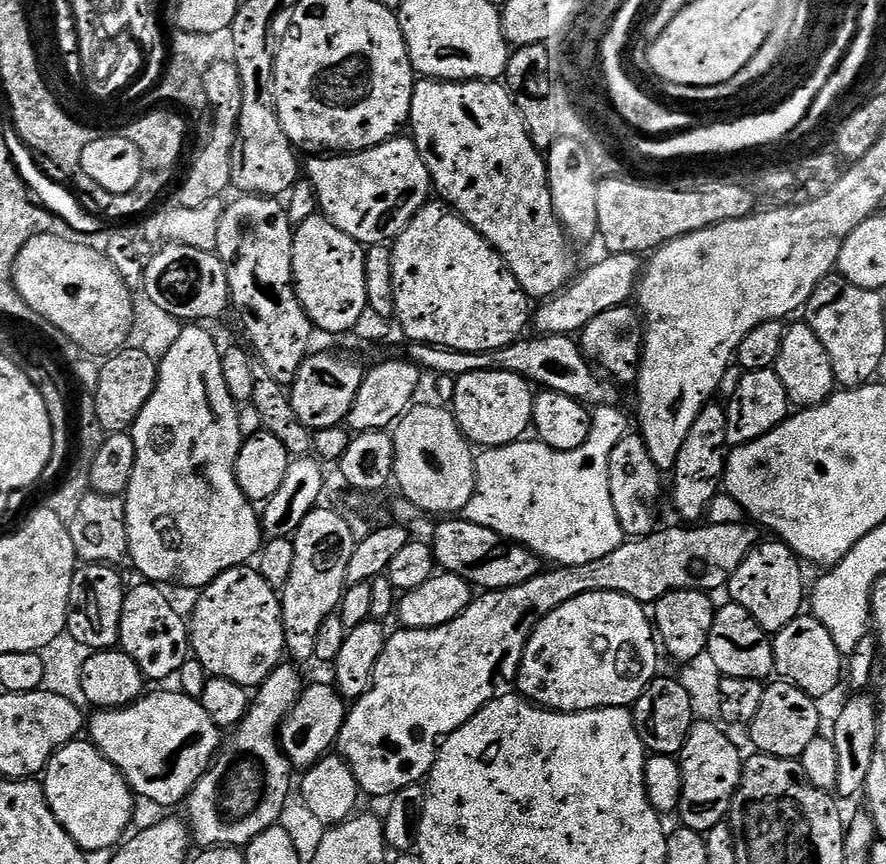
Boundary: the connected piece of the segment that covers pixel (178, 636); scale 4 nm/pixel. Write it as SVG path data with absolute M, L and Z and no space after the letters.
M151 582L139 583L133 588L131 585L125 593L119 647L140 667L145 679L152 681L175 677L190 658L189 625L164 594L163 587Z

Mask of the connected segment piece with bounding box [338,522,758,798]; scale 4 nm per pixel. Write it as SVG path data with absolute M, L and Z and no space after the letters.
M704 522L699 526L680 527L684 528L668 528L665 532L663 532L663 530L657 530L648 535L647 538L625 539L624 543L618 546L618 550L612 550L610 554L606 554L606 558L594 558L594 562L556 566L551 570L543 571L539 576L535 576L530 582L526 582L522 586L503 588L497 592L485 591L483 594L477 595L475 599L473 599L472 605L470 605L461 616L437 628L418 630L417 628L401 627L399 629L400 632L394 633L393 636L391 633L391 635L385 639L382 654L374 666L372 686L359 700L355 701L355 703L347 709L344 725L340 731L340 738L338 741L339 755L343 756L345 762L350 766L353 774L355 774L356 780L360 784L361 793L368 795L369 792L372 796L386 796L386 798L392 798L397 792L403 791L406 787L419 785L421 782L427 781L428 773L431 772L432 767L436 765L436 759L440 757L440 745L447 740L448 736L457 732L466 722L470 722L474 718L474 714L478 714L478 710L482 710L488 703L501 695L502 690L507 689L504 688L507 684L515 685L517 683L520 675L520 663L524 660L524 651L528 645L529 638L532 636L532 631L540 625L541 620L545 620L554 610L558 610L558 606L562 606L566 602L570 602L582 594L594 594L595 592L626 594L626 598L634 598L637 602L645 606L655 605L657 600L660 600L671 592L706 592L709 594L716 594L719 588L720 591L727 589L728 579L734 574L734 570L738 570L738 566L742 566L744 559L746 559L758 543L758 537L756 537L757 529L748 522L735 524L734 526L718 526L717 524Z

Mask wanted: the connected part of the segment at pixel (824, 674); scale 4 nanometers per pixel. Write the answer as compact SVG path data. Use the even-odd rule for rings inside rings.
M801 614L781 632L775 633L772 649L776 659L776 672L789 684L801 688L807 696L821 698L828 696L840 684L846 672L846 660L835 645L830 630L816 620L812 614Z

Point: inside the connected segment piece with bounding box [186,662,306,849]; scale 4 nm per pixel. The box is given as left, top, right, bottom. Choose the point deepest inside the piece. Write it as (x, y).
(244, 793)

